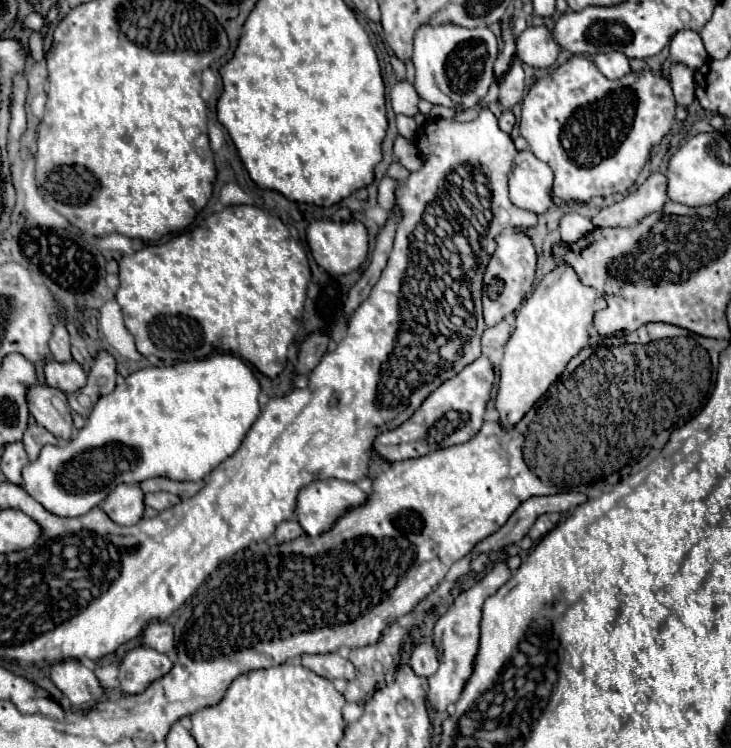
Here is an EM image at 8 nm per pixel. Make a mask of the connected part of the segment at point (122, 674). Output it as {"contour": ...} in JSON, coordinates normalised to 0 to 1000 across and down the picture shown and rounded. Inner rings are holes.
{"contour":[[[186,865],[172,873],[161,894],[164,921],[170,926],[194,926],[202,916],[224,905],[235,894],[235,884],[205,865]]]}

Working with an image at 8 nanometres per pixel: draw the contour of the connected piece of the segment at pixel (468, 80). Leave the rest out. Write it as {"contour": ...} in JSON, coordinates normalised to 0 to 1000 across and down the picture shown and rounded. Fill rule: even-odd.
{"contour":[[[621,31],[575,33],[566,47],[566,90],[569,122],[577,132],[596,138],[596,124],[616,130],[621,143],[643,146],[668,122],[676,108],[673,87],[681,76],[681,52],[668,36],[637,39]]]}

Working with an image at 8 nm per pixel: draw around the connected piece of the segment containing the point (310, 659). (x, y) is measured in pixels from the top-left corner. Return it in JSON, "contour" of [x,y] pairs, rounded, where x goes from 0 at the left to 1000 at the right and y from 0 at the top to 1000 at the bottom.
{"contour":[[[446,873],[446,876],[413,876],[413,889],[424,897],[430,897],[432,902],[443,905],[443,908],[484,908],[484,889],[473,881],[465,878],[462,873]]]}

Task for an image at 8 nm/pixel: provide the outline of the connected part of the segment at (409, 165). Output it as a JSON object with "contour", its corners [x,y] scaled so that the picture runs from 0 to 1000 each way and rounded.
{"contour":[[[544,183],[542,191],[539,191],[539,205],[542,205],[544,215],[547,215],[555,226],[572,229],[572,226],[577,223],[577,213],[575,213],[572,202],[566,199],[564,189],[558,189],[558,186],[553,186],[553,183]]]}

